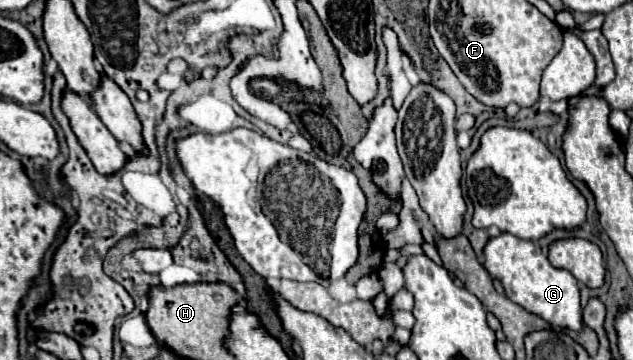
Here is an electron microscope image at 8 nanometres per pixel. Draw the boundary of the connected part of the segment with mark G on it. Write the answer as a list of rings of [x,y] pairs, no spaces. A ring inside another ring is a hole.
[[[502,232],[500,236],[490,238],[484,246],[484,268],[492,278],[500,280],[506,296],[528,312],[542,316],[552,326],[568,330],[582,328],[584,322],[580,316],[580,290],[576,278],[564,268],[554,268],[536,242]]]

